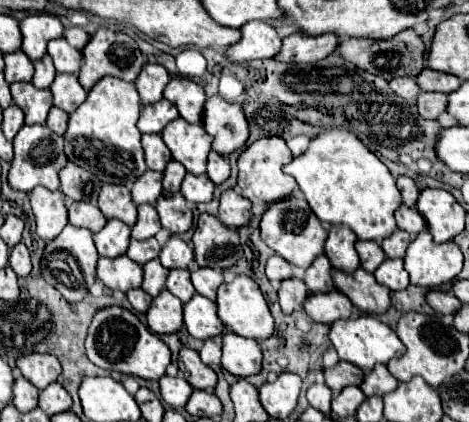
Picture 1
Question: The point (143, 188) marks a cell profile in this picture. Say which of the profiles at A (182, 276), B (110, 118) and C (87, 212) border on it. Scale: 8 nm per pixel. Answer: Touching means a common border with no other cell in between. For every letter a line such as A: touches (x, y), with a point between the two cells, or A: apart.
A: apart
B: touches (137, 178)
C: apart

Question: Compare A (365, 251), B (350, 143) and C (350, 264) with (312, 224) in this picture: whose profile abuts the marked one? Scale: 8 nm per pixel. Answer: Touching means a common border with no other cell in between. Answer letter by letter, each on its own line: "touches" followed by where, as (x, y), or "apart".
A: apart
B: touches (310, 208)
C: touches (325, 242)

